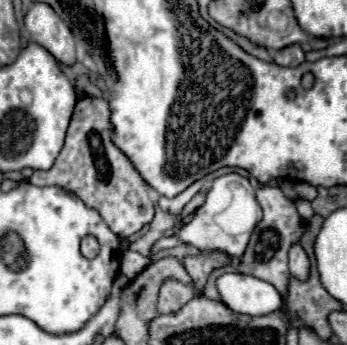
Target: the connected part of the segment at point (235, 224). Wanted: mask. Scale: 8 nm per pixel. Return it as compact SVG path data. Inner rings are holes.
M228 173L228 175L214 179L214 185L206 197L206 203L196 211L194 219L188 225L184 225L178 231L178 235L162 237L152 247L152 253L160 251L160 249L170 249L170 247L176 247L182 243L190 243L202 251L204 249L206 251L224 251L224 253L240 259L244 255L248 239L262 215L256 195L252 191L254 191L254 187L250 185L250 181L238 173Z

